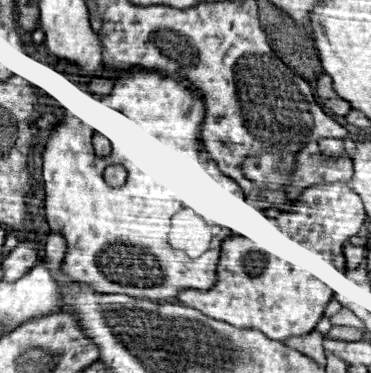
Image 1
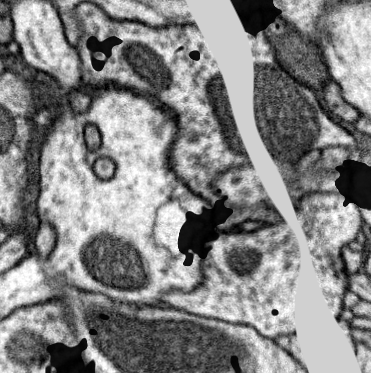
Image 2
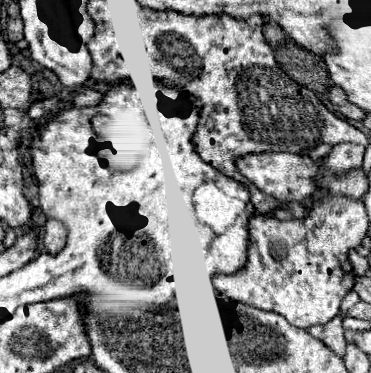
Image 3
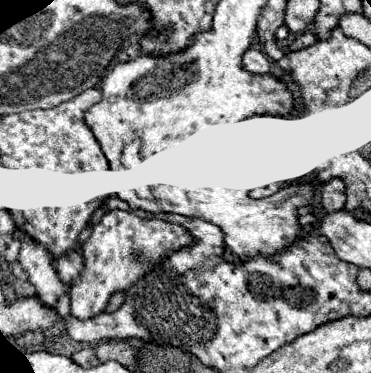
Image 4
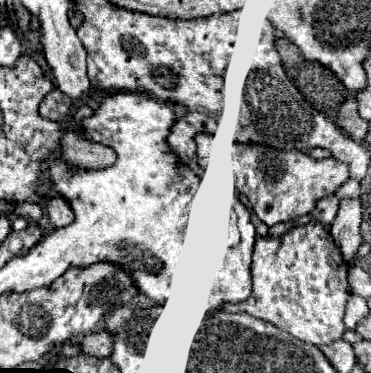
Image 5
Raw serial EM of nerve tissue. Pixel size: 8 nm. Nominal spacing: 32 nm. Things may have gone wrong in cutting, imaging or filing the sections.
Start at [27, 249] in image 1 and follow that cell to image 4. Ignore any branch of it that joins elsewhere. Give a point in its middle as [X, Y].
[270, 18]

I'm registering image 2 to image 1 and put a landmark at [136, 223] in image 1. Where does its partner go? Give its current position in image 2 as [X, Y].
[122, 214]

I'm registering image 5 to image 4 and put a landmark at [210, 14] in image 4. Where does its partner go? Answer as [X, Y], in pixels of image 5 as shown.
[59, 281]

